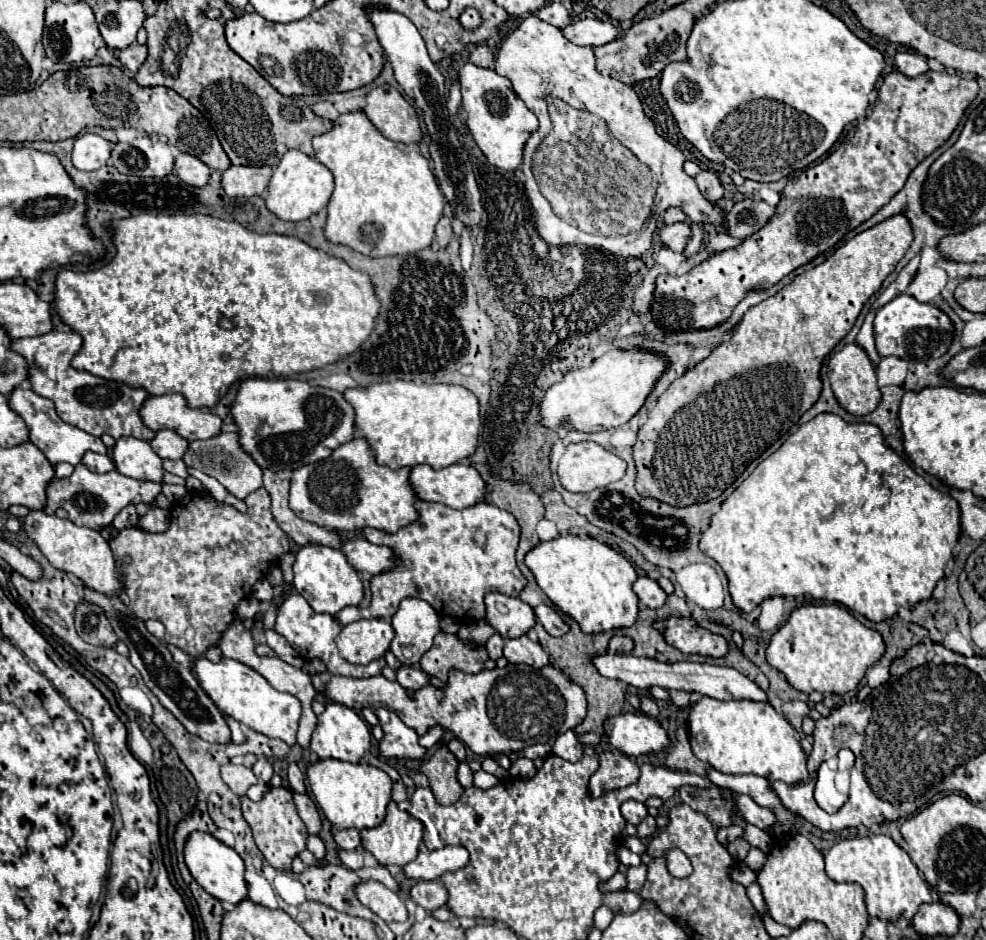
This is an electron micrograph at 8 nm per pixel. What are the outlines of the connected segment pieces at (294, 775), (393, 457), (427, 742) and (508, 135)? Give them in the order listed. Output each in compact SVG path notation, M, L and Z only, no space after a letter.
M291 764L291 766L289 766L289 784L291 784L291 790L293 790L293 792L305 794L303 774L301 774L301 770L297 768L297 764Z
M379 382L365 388L349 388L345 400L355 410L355 428L363 434L375 454L377 464L389 468L429 464L433 470L451 466L469 458L477 450L479 438L479 402L463 386L453 384L413 384Z
M437 725L428 730L423 736L420 736L419 744L429 749L437 742L442 740L443 734L444 734L443 728L440 725Z
M467 62L459 70L459 82L463 94L463 108L467 112L467 126L477 146L493 166L505 172L515 172L523 162L523 148L529 136L539 126L537 116L519 100L519 96L511 88L511 82L491 68L479 68Z

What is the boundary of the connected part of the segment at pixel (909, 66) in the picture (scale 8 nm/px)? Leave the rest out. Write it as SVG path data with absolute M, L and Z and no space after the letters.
M897 52L897 56L895 56L895 68L901 74L909 76L909 78L925 74L929 70L927 58L921 56L921 54L915 54L915 52Z

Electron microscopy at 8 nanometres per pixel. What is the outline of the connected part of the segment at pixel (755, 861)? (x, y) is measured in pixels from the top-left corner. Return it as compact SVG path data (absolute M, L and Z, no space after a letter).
M751 848L749 854L747 854L747 858L745 858L743 862L745 862L745 866L747 866L749 870L761 872L761 868L765 866L765 860L767 860L767 856L765 856L759 848Z

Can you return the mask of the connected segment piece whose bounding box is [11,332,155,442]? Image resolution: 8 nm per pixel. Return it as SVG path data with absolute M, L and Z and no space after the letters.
M49 332L35 338L13 340L11 348L13 352L21 354L29 364L27 380L31 382L31 390L43 398L53 400L55 410L63 422L77 426L93 436L133 436L149 442L155 432L149 430L139 416L139 408L145 402L147 392L143 388L131 388L121 382L97 378L83 370L73 370L69 362L81 350L81 344L83 340L77 332Z

